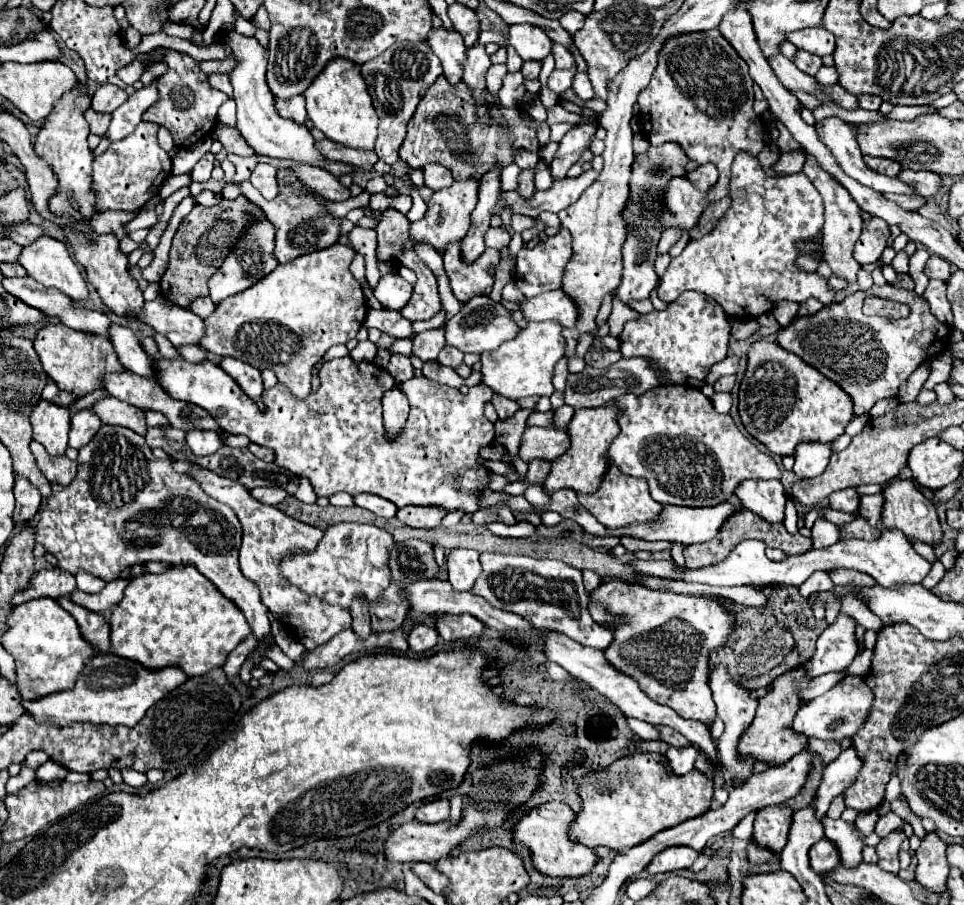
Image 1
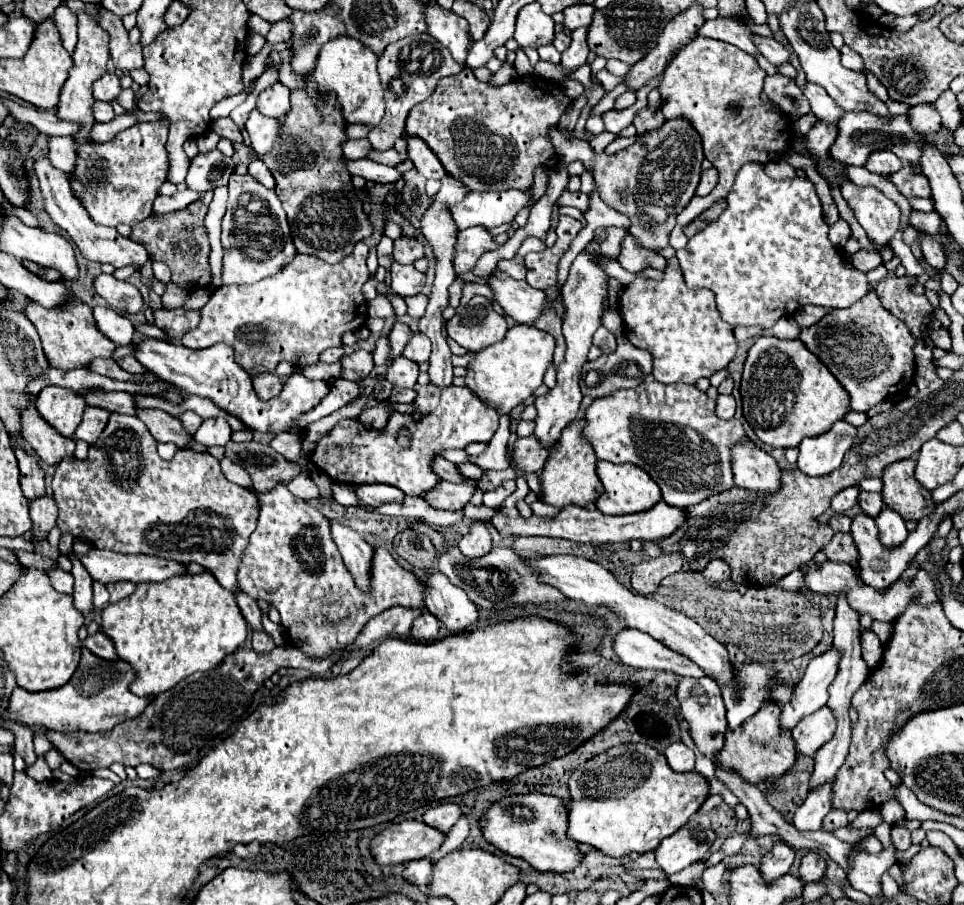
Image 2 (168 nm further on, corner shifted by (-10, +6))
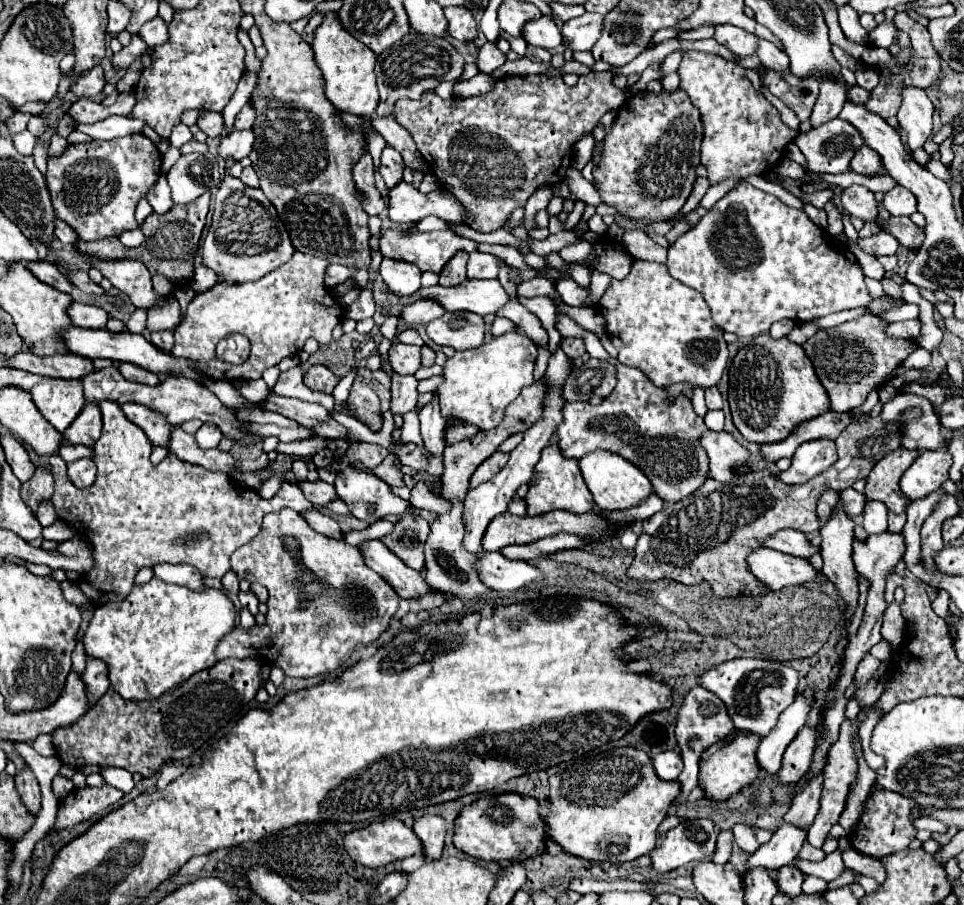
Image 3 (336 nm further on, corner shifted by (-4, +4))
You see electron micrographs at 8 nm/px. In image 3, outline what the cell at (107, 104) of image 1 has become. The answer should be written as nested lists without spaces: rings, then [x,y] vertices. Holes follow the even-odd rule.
[[[96,65],[84,73],[80,73],[76,77],[76,81],[72,83],[70,91],[76,95],[76,97],[86,97],[86,99],[96,99],[100,101],[102,99],[102,87],[106,85],[104,81],[104,73],[102,73],[102,67]]]

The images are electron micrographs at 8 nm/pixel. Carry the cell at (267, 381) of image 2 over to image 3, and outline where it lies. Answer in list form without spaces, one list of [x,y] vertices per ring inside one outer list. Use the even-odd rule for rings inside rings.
[[[270,393],[262,405],[268,411],[276,411],[288,419],[294,419],[298,425],[312,429],[316,435],[324,439],[350,439],[348,429],[338,421],[334,421],[330,413],[318,403],[306,403],[306,401],[288,399],[288,397]]]

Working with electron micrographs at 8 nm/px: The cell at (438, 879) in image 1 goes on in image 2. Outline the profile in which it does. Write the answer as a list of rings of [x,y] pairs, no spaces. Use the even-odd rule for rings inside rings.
[[[430,859],[410,861],[404,869],[404,879],[414,885],[420,885],[420,887],[430,885],[432,883],[432,861]]]

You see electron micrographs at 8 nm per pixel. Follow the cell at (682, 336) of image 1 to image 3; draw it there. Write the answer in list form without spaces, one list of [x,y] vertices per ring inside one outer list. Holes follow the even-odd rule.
[[[634,261],[626,279],[610,283],[598,301],[598,311],[606,319],[608,337],[618,349],[618,361],[640,369],[656,387],[686,381],[710,389],[720,381],[728,361],[722,329],[714,323],[702,295],[672,279],[666,265]]]

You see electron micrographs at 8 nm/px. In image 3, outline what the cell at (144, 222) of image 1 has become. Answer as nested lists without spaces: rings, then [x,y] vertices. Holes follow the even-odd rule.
[[[160,177],[160,179],[154,183],[154,187],[148,189],[146,199],[148,199],[150,207],[152,207],[156,213],[166,213],[166,211],[172,207],[170,187],[168,187],[168,183],[166,183],[164,177]]]

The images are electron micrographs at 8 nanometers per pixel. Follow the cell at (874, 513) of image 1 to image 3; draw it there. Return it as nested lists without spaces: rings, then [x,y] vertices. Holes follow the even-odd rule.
[[[848,487],[846,491],[840,493],[840,501],[842,501],[844,511],[846,511],[850,517],[854,517],[854,515],[862,515],[864,505],[866,505],[866,497],[864,497],[862,493],[854,491],[852,487]]]

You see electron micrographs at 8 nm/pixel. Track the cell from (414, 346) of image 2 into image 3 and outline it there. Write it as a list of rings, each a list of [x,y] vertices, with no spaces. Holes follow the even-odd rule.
[[[396,343],[390,347],[390,365],[398,375],[414,375],[420,367],[420,347]]]

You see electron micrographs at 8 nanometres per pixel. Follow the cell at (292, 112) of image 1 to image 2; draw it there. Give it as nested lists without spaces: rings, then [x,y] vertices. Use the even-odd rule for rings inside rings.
[[[282,83],[270,85],[266,91],[260,93],[256,107],[260,109],[260,113],[264,113],[268,117],[284,117],[292,109],[292,105],[290,105],[290,89],[286,85],[282,85]]]

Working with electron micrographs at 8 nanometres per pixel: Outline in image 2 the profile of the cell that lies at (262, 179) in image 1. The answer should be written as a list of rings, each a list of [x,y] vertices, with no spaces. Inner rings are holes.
[[[256,159],[256,161],[252,161],[252,163],[248,165],[248,173],[250,173],[258,183],[262,183],[266,189],[274,189],[276,181],[274,181],[272,173],[266,169],[266,165],[264,165],[260,159]]]

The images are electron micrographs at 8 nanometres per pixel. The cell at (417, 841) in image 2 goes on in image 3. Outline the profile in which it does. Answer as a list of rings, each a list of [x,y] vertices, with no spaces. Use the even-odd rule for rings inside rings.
[[[386,819],[378,823],[370,823],[368,827],[356,829],[348,835],[344,835],[344,849],[352,857],[354,863],[360,863],[364,867],[384,867],[392,861],[400,861],[404,857],[416,855],[422,851],[422,843],[418,843],[416,835],[412,829],[408,829],[402,821],[398,819]]]

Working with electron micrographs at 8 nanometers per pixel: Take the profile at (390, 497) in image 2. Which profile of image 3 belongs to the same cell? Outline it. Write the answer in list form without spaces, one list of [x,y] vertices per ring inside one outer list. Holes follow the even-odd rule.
[[[350,465],[336,475],[334,487],[350,513],[366,523],[380,521],[386,515],[402,515],[410,507],[408,501],[396,497],[376,475],[358,471]]]

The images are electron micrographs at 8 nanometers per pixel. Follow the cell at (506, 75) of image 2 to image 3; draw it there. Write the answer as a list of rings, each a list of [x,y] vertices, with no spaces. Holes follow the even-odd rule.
[[[480,73],[476,77],[472,77],[470,81],[464,83],[456,83],[454,85],[454,95],[456,97],[472,97],[472,95],[482,95],[482,93],[490,93],[494,87],[494,81],[486,75]]]

